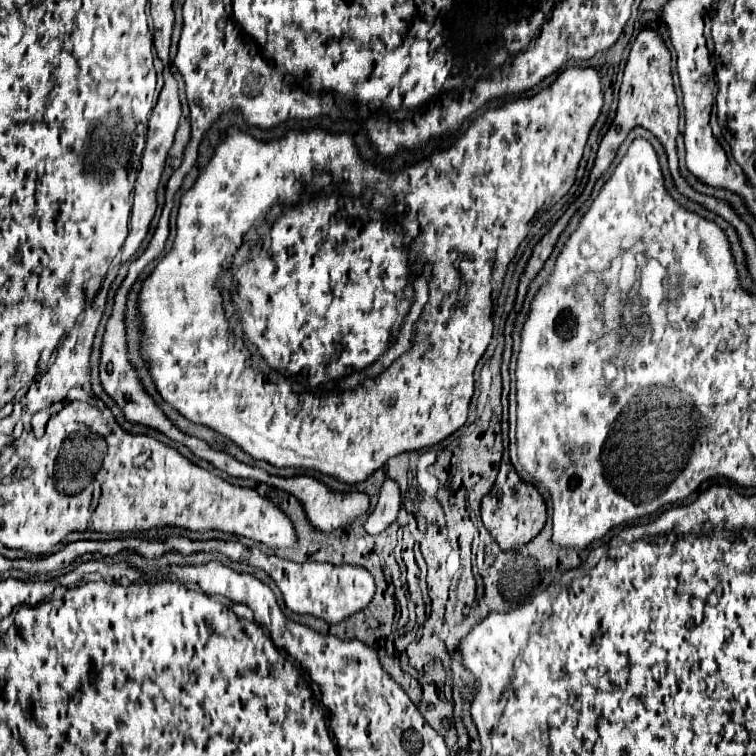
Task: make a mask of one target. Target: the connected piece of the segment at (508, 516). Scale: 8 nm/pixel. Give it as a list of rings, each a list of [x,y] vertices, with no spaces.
[[[498,473],[496,487],[482,499],[482,523],[502,551],[516,551],[532,541],[546,523],[546,505],[536,487],[520,481],[516,473]]]

